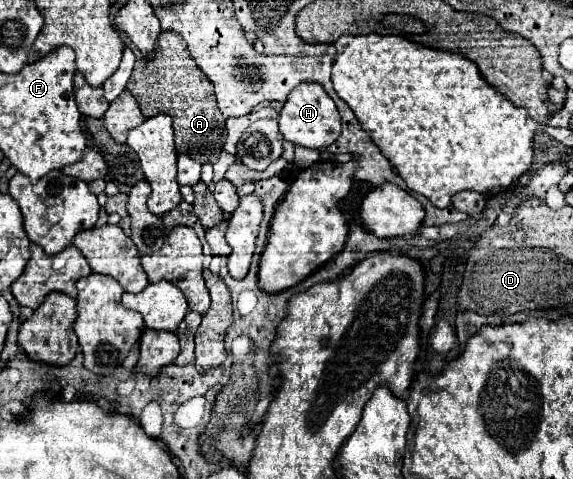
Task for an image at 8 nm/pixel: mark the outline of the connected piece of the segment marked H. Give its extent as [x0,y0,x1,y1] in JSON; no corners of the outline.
[279,82,341,150]

